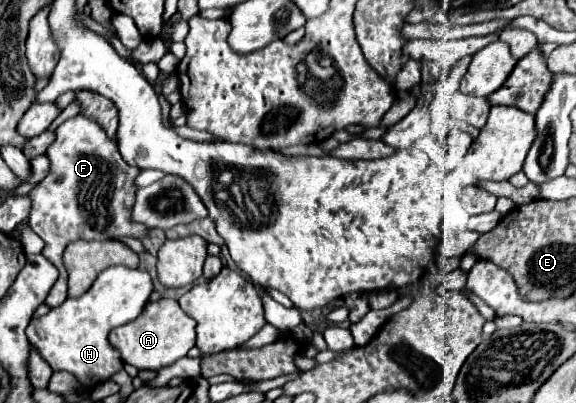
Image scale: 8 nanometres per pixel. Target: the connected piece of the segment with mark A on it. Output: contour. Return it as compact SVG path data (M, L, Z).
M162 298L158 302L148 302L144 312L130 324L114 328L110 332L110 344L120 350L126 364L136 366L138 370L160 370L188 354L196 342L194 326L196 322L184 314L176 300Z

